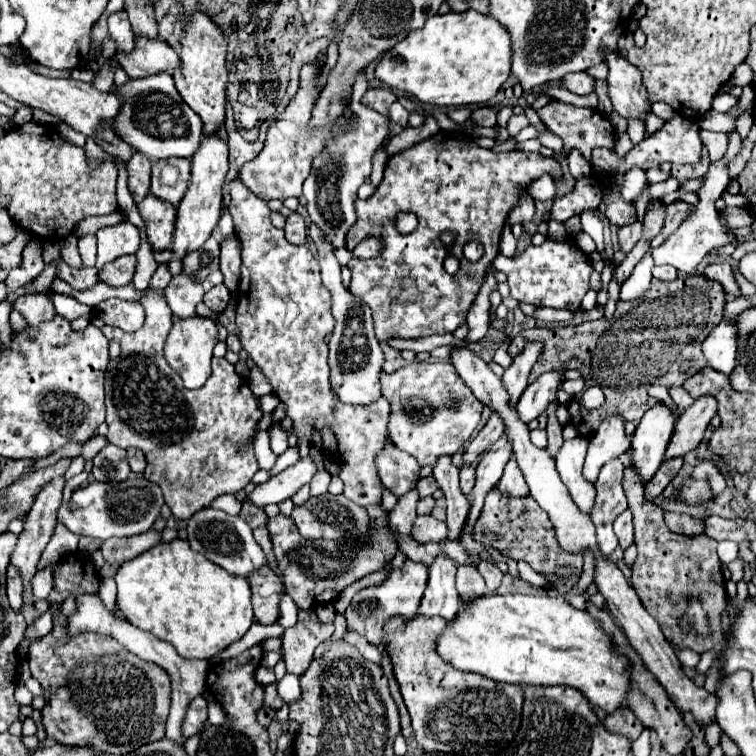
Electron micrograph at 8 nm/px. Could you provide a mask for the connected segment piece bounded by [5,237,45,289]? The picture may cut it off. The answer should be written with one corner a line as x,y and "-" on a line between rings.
31,237
31,241
27,243
27,251
23,251
23,263
17,269
13,269
5,279
9,289
19,289
41,275
41,271
45,269
45,263
41,259
41,247
43,247
43,241
37,237

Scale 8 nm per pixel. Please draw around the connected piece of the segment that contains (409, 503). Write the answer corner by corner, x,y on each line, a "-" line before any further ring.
417,481
413,483
413,489
401,497
397,497
397,505
389,513
389,529
391,533
411,535
411,521
415,521
419,493
417,493

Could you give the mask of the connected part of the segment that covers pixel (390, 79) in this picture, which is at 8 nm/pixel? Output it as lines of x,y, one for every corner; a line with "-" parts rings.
467,9
463,13
445,13
445,15
433,15
427,19
425,27
419,31
409,31
409,35
397,43
393,49
389,49
381,63
375,69
375,75
379,81
383,81
389,87
399,89
401,93
407,93
415,97
421,103
439,105
439,107
457,107
457,105
471,105
471,103
487,103
497,95
501,85
511,75
511,37
507,29
493,19
491,15
483,15
475,9

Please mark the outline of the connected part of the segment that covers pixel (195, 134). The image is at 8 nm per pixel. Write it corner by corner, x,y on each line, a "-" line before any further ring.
155,73
149,79
149,89
143,99
123,101
113,127
115,133
129,143
137,153
143,153
151,159
169,159
169,157
191,157
203,139
203,123
179,97
173,77
169,73

